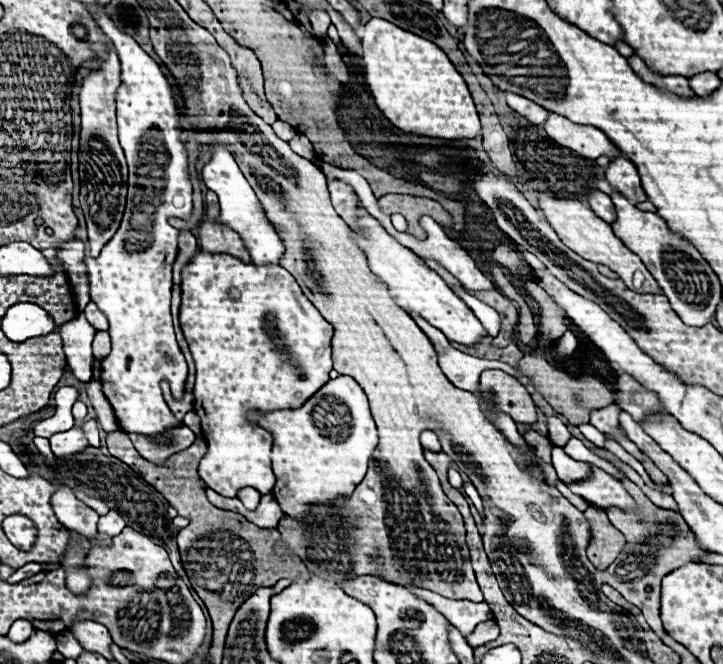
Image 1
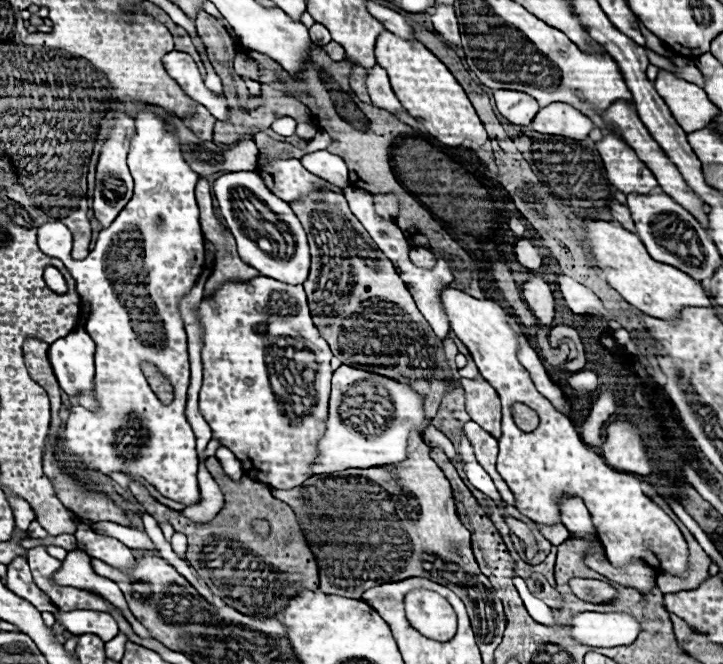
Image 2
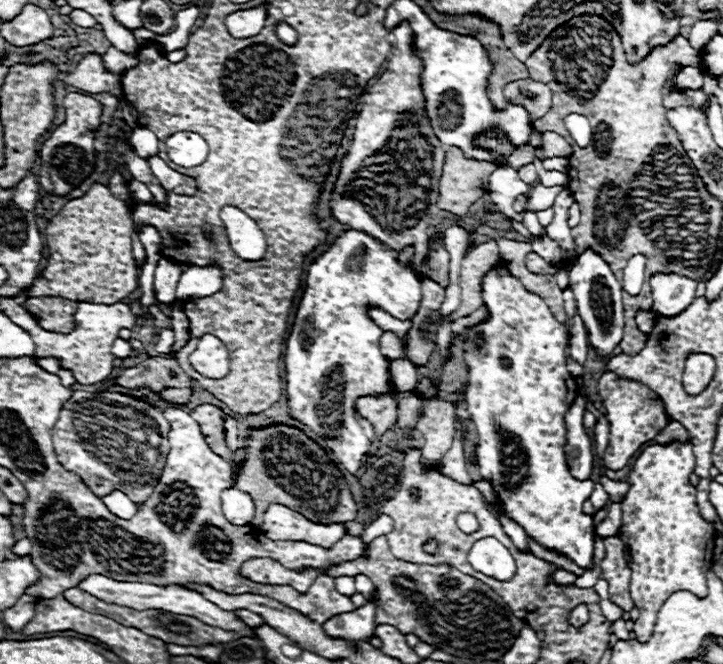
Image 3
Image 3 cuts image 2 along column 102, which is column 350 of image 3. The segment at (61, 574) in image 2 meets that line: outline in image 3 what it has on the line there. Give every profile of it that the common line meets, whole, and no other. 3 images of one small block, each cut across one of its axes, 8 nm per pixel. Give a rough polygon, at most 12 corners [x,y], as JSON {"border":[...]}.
{"border":[[336,578],[336,590],[344,596],[356,594],[354,578]]}

